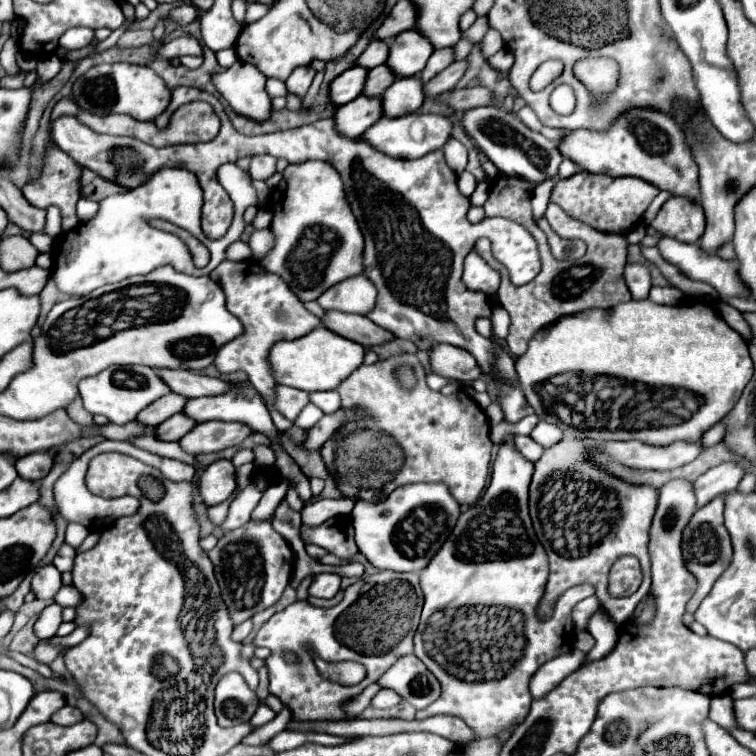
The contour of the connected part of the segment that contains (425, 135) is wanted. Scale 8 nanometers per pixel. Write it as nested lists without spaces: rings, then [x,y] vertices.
[[[411,113],[403,117],[381,117],[369,131],[363,135],[377,147],[379,151],[385,151],[385,155],[397,157],[397,159],[417,159],[423,157],[435,149],[441,149],[445,141],[451,137],[451,123],[443,115],[421,115],[421,113]]]

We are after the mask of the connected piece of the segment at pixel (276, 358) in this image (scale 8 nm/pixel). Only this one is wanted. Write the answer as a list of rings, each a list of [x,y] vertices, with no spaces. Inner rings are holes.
[[[317,327],[305,337],[299,337],[293,341],[281,341],[273,345],[269,363],[277,375],[279,385],[287,385],[287,387],[313,393],[313,391],[337,389],[341,381],[345,381],[357,367],[363,365],[363,357],[365,357],[363,345],[351,339],[345,339],[325,327]]]

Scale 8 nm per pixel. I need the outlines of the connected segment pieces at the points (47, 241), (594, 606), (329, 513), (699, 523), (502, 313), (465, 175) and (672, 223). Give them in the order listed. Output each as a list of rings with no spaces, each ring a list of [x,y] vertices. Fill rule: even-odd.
[[[33,233],[33,235],[29,235],[29,241],[31,241],[41,253],[49,253],[49,251],[53,249],[53,243],[55,243],[55,239],[49,237],[49,235],[45,235],[45,233]]]
[[[587,597],[583,601],[579,601],[573,609],[573,623],[577,629],[587,629],[587,621],[589,617],[599,609],[599,599],[597,597]]]
[[[343,497],[343,499],[321,499],[311,505],[305,505],[301,511],[303,523],[305,525],[321,525],[329,517],[335,517],[339,513],[351,513],[353,509],[353,499]]]
[[[717,497],[717,499],[709,501],[705,507],[701,507],[701,509],[695,511],[695,515],[691,517],[689,525],[683,531],[683,559],[685,559],[687,569],[699,581],[699,587],[697,587],[697,593],[693,595],[693,601],[689,601],[689,605],[687,605],[689,613],[697,611],[697,607],[709,595],[711,587],[715,585],[715,581],[723,575],[723,571],[731,563],[733,549],[731,549],[729,533],[727,533],[727,529],[723,525],[723,507],[725,507],[723,505],[723,497]]]
[[[496,307],[492,310],[492,327],[497,339],[505,339],[509,335],[510,317],[507,311],[502,307]]]
[[[463,171],[459,175],[459,191],[465,195],[465,197],[471,197],[471,193],[475,191],[477,187],[477,179],[469,173],[469,171]]]
[[[669,197],[653,219],[653,229],[683,243],[697,243],[705,231],[705,213],[699,203],[683,197]]]

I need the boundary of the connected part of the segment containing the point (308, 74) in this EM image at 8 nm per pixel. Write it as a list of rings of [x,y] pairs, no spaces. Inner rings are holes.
[[[297,67],[297,71],[293,71],[289,75],[289,79],[285,81],[287,91],[297,95],[297,97],[305,97],[305,93],[311,87],[313,77],[315,77],[315,69],[313,67]]]

